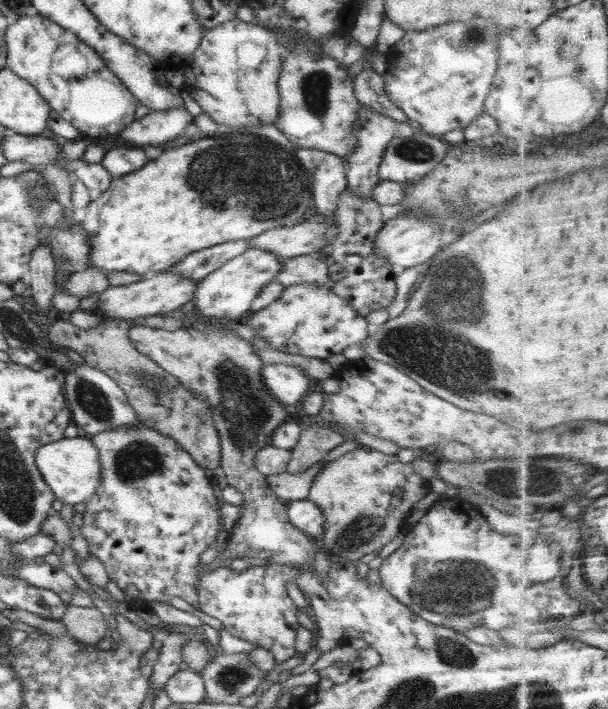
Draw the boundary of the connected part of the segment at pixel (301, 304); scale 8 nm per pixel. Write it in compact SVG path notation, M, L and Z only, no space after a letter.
M312 282L284 287L284 292L280 294L280 298L276 299L276 302L272 302L270 306L264 306L256 314L247 314L242 321L254 328L254 336L265 338L273 349L319 359L326 359L334 354L342 353L348 346L363 342L362 340L366 340L366 336L368 336L368 327L366 327L368 323L365 317L360 316L344 298L336 296L331 288L318 287L318 284L312 284Z

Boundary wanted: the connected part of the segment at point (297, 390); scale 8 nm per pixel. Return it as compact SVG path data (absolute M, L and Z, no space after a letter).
M282 363L266 364L260 370L266 387L285 406L299 404L310 390L311 377L300 368Z

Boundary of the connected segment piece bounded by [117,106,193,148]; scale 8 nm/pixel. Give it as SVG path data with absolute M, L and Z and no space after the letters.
M182 106L164 110L151 109L149 114L120 130L117 136L124 142L134 142L141 148L146 145L160 146L180 136L192 123L192 115Z

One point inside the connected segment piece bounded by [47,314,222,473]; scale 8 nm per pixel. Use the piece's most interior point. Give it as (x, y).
(159, 400)

